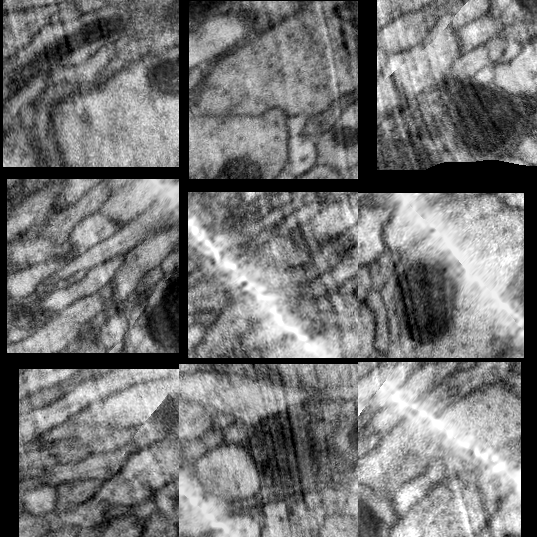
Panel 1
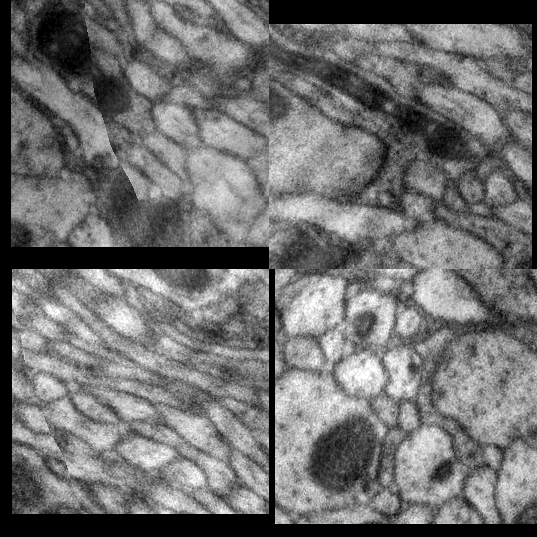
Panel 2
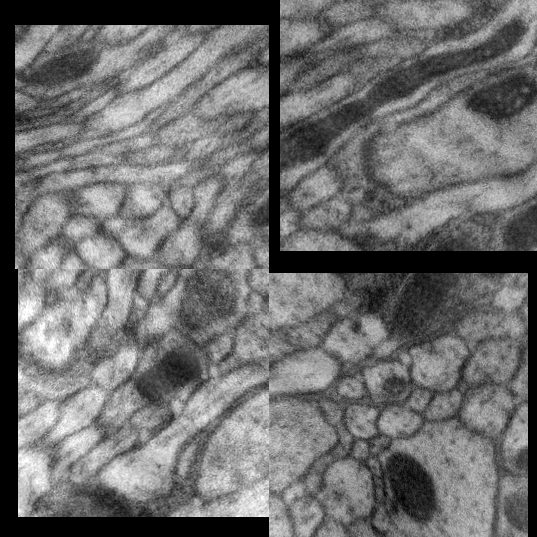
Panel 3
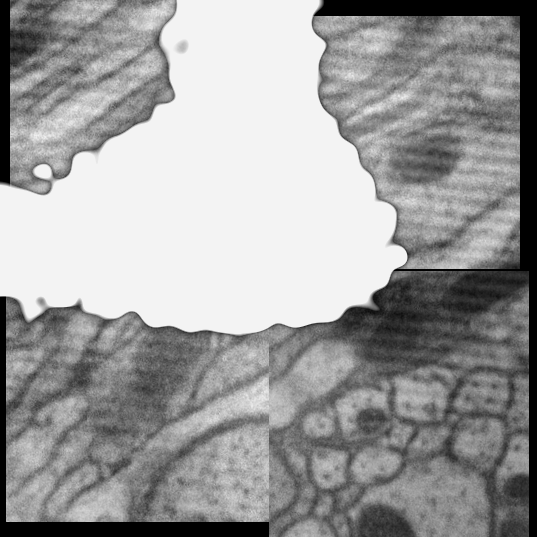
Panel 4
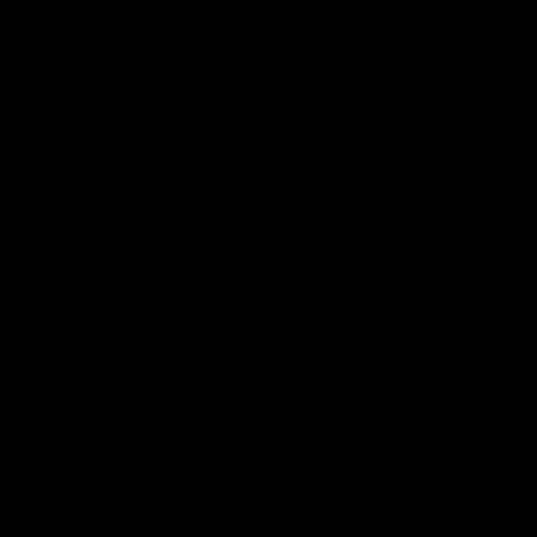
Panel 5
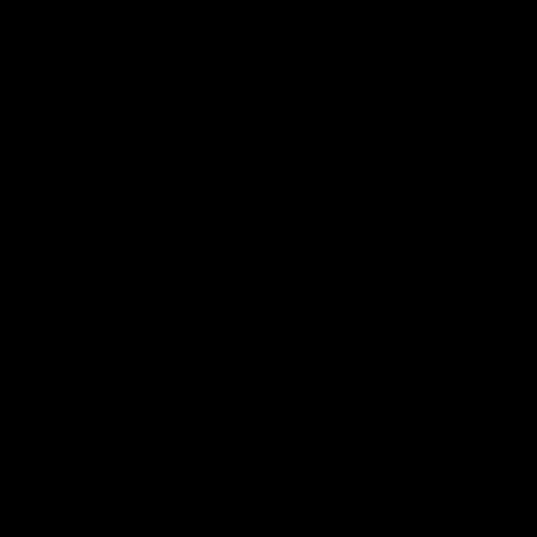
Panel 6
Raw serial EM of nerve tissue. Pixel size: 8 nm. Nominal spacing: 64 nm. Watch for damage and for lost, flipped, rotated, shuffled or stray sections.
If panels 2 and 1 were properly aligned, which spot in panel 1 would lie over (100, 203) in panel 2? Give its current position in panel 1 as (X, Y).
(526, 122)

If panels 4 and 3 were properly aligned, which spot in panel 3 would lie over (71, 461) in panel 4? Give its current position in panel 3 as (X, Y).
(109, 425)

